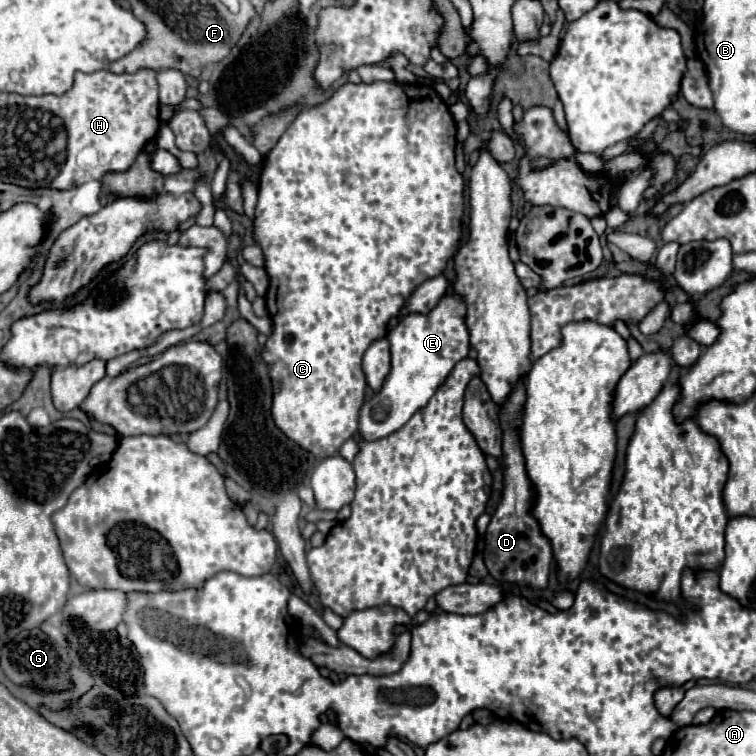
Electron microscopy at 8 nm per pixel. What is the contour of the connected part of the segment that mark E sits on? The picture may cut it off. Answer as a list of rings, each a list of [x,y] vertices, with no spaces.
[[[448,294],[432,312],[406,316],[394,332],[388,334],[392,364],[382,388],[360,408],[358,434],[362,440],[374,442],[404,426],[418,408],[428,404],[430,396],[438,390],[438,384],[450,374],[450,368],[468,356],[470,344],[462,316],[466,316],[466,304],[462,304],[460,296]]]

